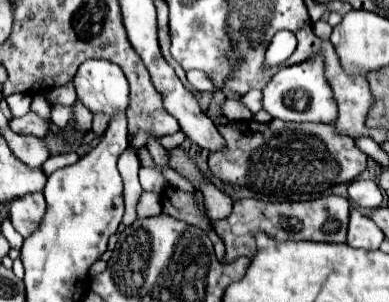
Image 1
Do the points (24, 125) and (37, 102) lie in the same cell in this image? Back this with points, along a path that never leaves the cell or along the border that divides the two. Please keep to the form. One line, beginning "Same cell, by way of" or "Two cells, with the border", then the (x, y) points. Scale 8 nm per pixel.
Two cells, with the border (30, 112), (35, 113), (36, 115), (39, 115), (43, 118), (49, 118)

